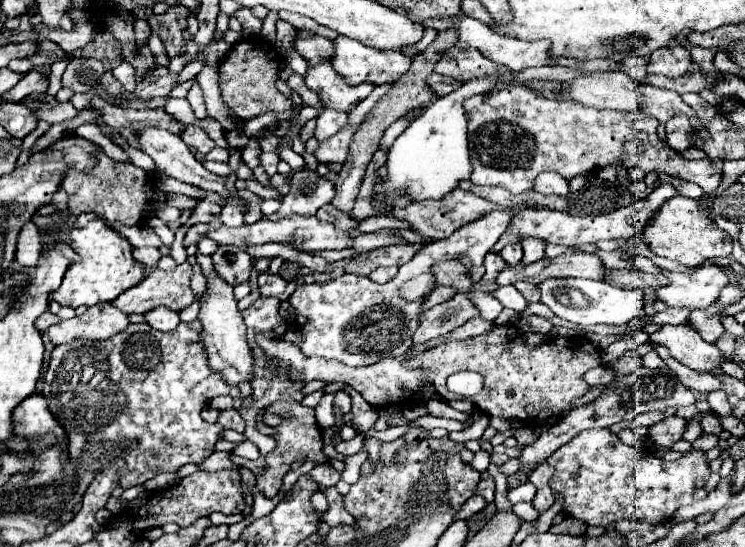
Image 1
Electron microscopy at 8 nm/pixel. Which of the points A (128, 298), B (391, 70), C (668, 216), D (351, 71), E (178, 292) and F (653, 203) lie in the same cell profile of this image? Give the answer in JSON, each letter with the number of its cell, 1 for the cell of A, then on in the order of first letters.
{"A":1,"B":2,"C":3,"D":2,"E":1,"F":4}

